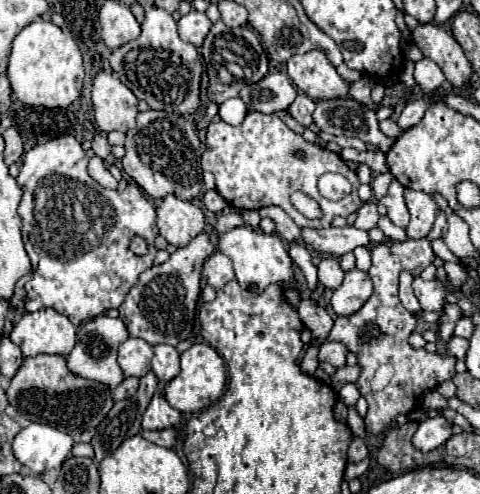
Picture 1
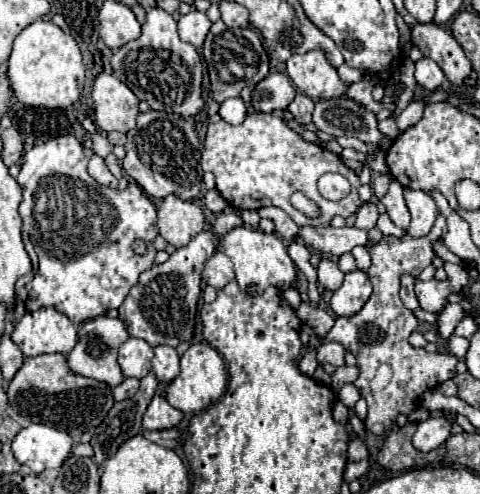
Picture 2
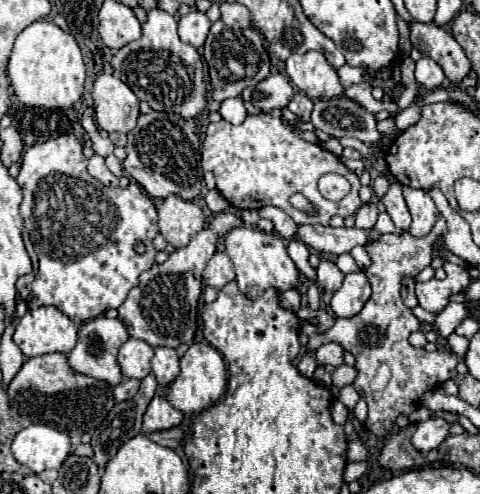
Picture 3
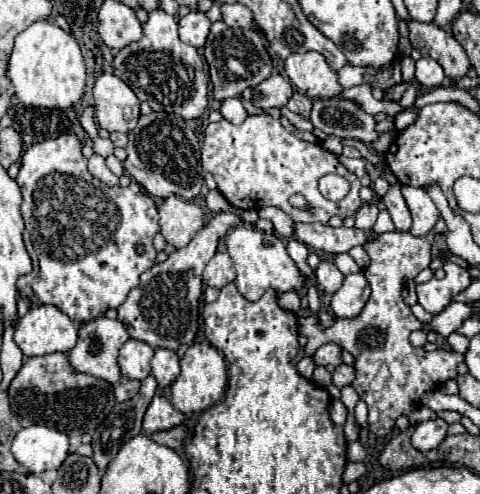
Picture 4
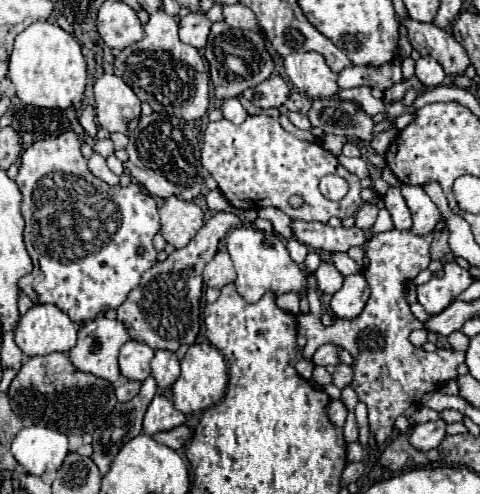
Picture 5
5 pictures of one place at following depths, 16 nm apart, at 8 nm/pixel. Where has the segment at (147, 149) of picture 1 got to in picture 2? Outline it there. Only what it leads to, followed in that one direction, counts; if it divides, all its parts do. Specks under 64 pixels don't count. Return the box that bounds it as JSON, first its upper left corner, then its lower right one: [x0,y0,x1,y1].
[122,110,202,200]

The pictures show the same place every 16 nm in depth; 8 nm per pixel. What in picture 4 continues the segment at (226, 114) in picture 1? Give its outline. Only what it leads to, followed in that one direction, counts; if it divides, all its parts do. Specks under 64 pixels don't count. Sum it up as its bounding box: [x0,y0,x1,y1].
[220,98,248,124]

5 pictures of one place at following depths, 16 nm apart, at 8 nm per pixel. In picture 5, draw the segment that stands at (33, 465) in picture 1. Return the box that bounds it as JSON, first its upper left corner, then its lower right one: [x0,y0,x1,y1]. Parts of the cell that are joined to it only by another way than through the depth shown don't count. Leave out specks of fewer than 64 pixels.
[12,426,68,476]

